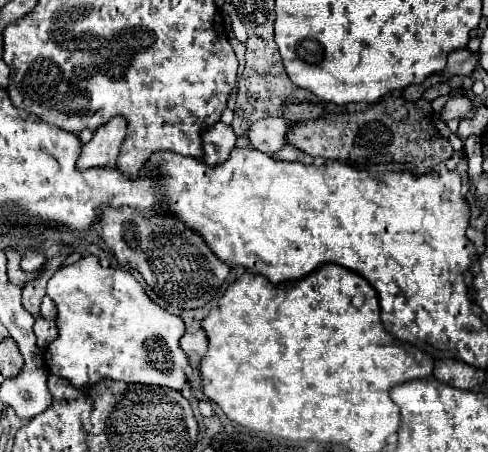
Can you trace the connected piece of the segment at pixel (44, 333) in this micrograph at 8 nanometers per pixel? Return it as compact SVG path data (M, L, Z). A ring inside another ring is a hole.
M39 318L35 322L35 336L37 336L37 344L41 348L49 346L55 338L57 338L57 324L55 320L45 320L45 318Z

